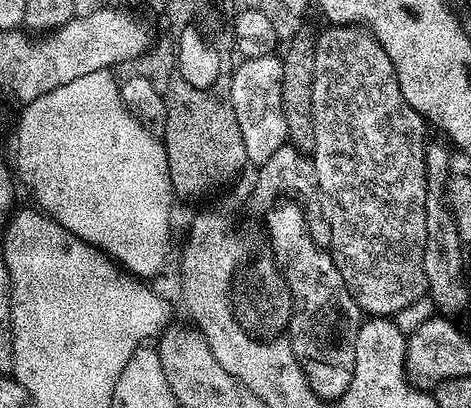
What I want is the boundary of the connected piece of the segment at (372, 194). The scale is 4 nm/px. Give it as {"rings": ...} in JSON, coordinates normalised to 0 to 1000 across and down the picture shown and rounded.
{"rings":[[[760,56],[703,59],[686,81],[675,81],[669,100],[669,140],[665,142],[665,181],[660,184],[660,228],[665,230],[665,260],[660,287],[665,289],[665,390],[669,395],[669,424],[677,449],[677,485],[686,495],[686,520],[699,534],[703,556],[703,593],[699,615],[711,635],[715,662],[724,662],[724,681],[732,681],[732,701],[741,721],[758,740],[764,767],[781,777],[820,775],[837,779],[860,750],[877,750],[877,740],[900,733],[907,725],[907,684],[902,681],[902,382],[898,365],[900,287],[892,284],[868,250],[860,250],[860,230],[851,230],[851,211],[839,189],[834,152],[826,132],[800,103],[800,93],[777,66]]]}

